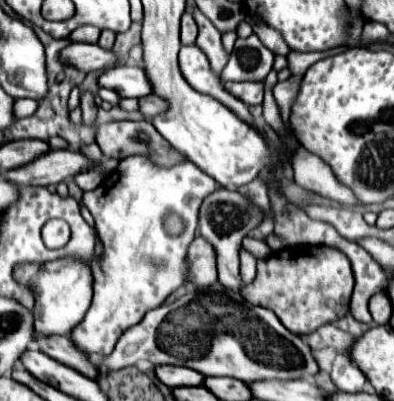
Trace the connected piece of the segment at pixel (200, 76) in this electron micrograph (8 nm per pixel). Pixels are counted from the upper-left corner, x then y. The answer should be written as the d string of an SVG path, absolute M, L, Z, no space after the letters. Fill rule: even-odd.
M182 45L182 49L180 49L180 71L182 71L184 79L198 93L212 95L214 99L224 103L228 109L232 109L240 119L254 125L254 119L248 111L248 105L244 105L240 99L236 99L234 95L230 95L224 89L222 81L212 73L208 57L204 55L204 51L200 51L198 45Z

